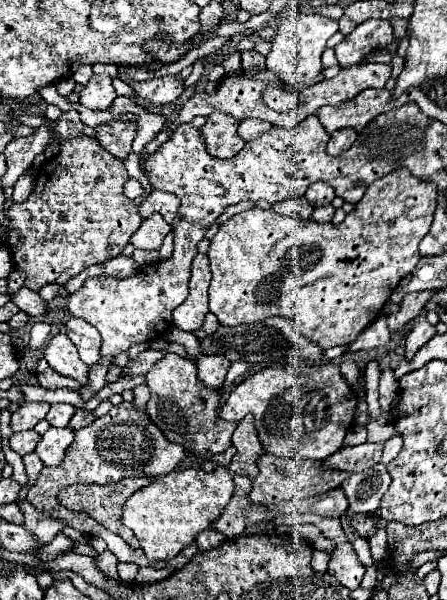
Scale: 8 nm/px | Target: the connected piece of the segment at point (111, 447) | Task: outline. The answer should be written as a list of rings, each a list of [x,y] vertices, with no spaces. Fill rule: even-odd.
[[[121,402],[119,406],[113,406],[105,416],[93,420],[93,424],[81,428],[75,432],[73,444],[67,448],[65,458],[61,468],[43,468],[39,480],[29,488],[27,500],[37,508],[49,512],[49,516],[57,520],[65,520],[69,526],[77,528],[81,534],[87,536],[99,536],[107,542],[107,548],[119,558],[119,562],[133,562],[137,566],[153,566],[155,569],[172,566],[181,569],[189,563],[197,553],[196,542],[192,542],[178,556],[168,561],[149,560],[143,550],[133,550],[127,546],[123,538],[117,534],[109,532],[105,526],[101,526],[97,520],[93,520],[87,514],[81,512],[71,512],[63,508],[57,502],[57,492],[69,484],[75,482],[89,482],[89,484],[109,484],[109,482],[119,482],[129,476],[165,476],[177,468],[177,464],[187,456],[187,450],[179,444],[167,442],[163,432],[159,432],[157,426],[147,418],[143,410],[137,410],[135,404],[131,402]]]

